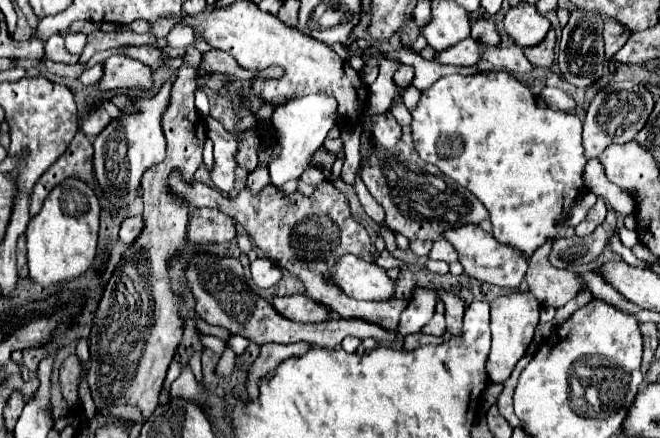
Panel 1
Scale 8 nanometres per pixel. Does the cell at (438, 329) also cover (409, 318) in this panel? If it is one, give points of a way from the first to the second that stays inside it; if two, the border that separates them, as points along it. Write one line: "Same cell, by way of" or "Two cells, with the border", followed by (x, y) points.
Two cells, with the border (421, 332), (422, 327), (426, 325), (428, 321), (431, 321), (432, 317), (434, 317), (435, 306), (438, 299)

